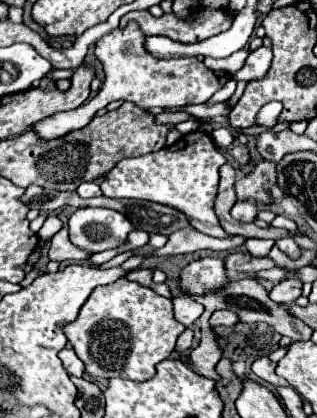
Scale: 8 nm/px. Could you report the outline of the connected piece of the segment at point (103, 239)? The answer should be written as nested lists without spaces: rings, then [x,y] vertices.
[[[77,209],[69,219],[69,237],[77,247],[99,253],[119,247],[135,227],[113,209]]]

